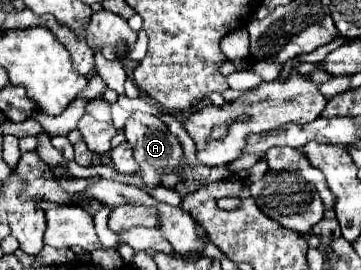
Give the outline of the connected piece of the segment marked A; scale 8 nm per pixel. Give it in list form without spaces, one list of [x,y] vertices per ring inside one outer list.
[[[135,114],[127,120],[125,128],[123,128],[123,134],[127,136],[127,142],[131,144],[133,148],[133,154],[135,154],[135,160],[139,162],[141,166],[141,174],[143,174],[143,182],[147,186],[157,186],[159,184],[159,178],[163,172],[169,172],[171,168],[177,166],[177,162],[181,160],[181,154],[183,154],[183,148],[179,144],[179,140],[165,128],[165,124],[155,118],[155,116],[149,116],[149,114]]]

